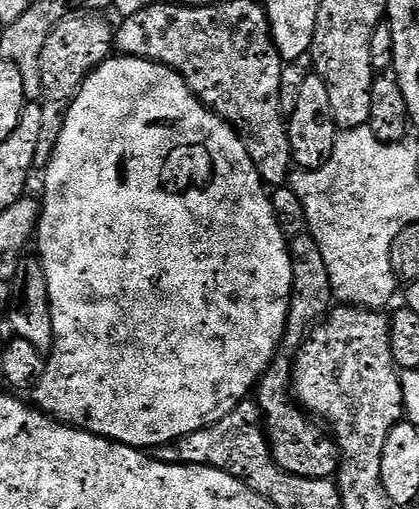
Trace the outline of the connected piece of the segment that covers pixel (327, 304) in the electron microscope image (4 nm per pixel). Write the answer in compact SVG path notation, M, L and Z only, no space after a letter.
M286 185L276 188L271 195L275 217L279 221L279 229L285 235L285 242L289 245L291 257L291 293L289 294L289 312L285 322L285 332L277 346L277 352L273 354L273 360L267 365L267 369L261 374L261 380L255 388L255 402L261 410L261 421L265 428L265 439L269 442L269 453L273 460L287 473L295 477L307 477L308 479L333 479L337 473L338 461L341 459L337 451L337 441L332 434L308 411L302 409L293 392L293 362L297 360L297 351L305 342L305 336L311 328L320 323L329 314L335 303L331 277L327 273L327 261L323 261L323 253L319 253L319 245L315 237L309 231L307 213L303 209L303 201L293 191L292 186Z

